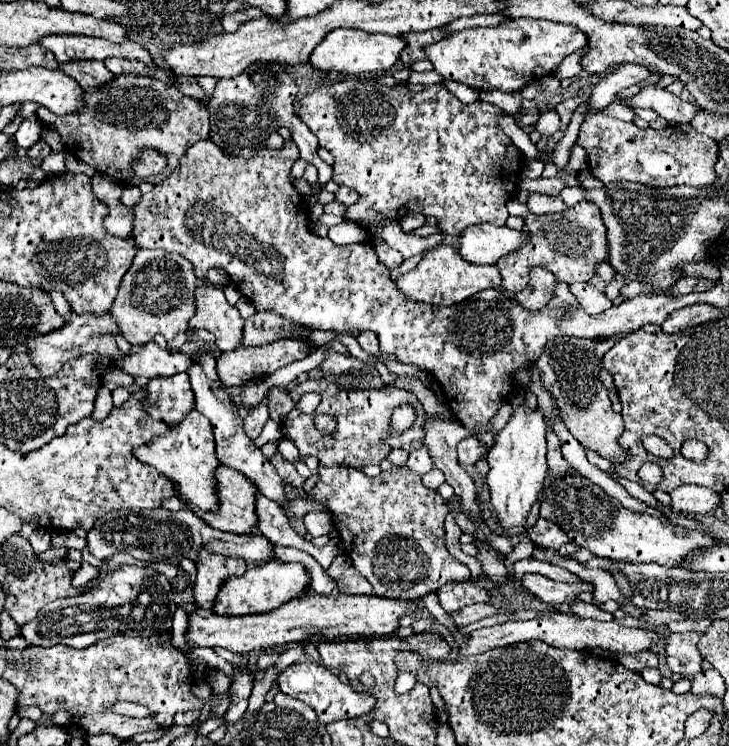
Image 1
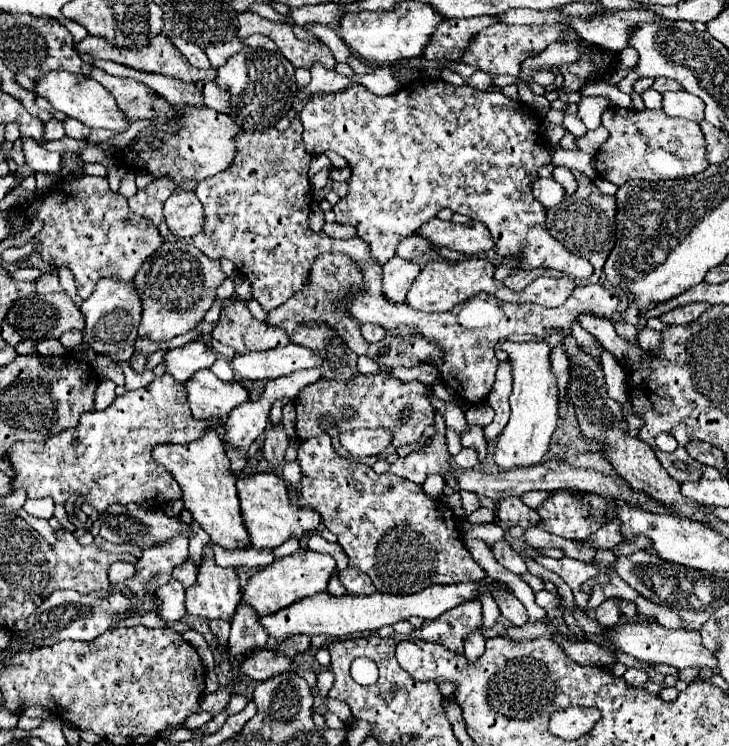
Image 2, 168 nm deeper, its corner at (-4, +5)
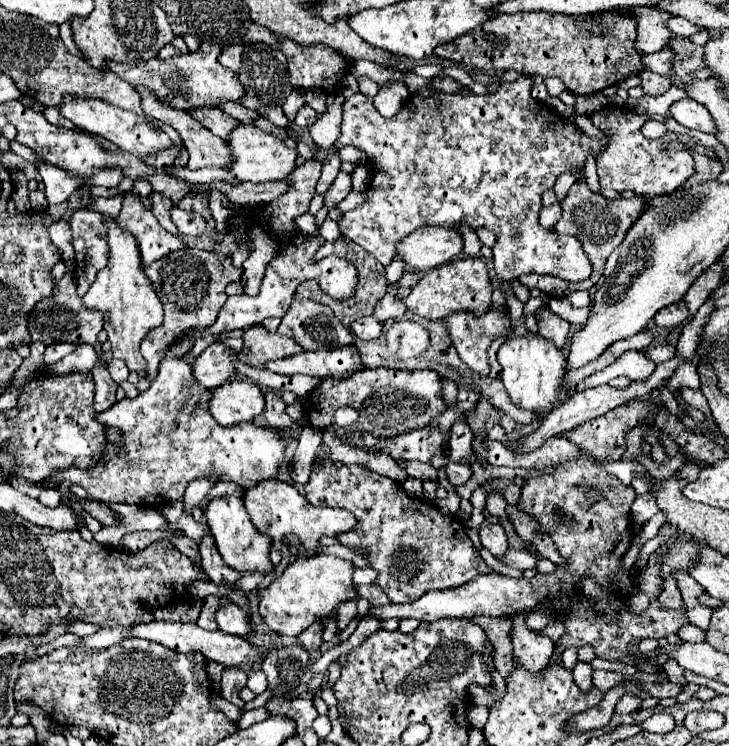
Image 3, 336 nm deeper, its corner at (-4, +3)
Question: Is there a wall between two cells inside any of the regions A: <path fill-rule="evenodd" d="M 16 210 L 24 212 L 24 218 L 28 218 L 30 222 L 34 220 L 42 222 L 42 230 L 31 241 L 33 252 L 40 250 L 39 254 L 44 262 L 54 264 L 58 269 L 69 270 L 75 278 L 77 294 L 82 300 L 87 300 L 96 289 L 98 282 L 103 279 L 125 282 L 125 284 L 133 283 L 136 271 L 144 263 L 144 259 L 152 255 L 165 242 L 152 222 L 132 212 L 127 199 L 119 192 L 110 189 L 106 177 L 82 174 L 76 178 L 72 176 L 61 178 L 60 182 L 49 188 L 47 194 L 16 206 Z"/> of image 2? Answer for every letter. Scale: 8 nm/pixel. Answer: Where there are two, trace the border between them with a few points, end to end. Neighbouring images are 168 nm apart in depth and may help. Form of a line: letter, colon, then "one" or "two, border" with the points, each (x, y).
A: one

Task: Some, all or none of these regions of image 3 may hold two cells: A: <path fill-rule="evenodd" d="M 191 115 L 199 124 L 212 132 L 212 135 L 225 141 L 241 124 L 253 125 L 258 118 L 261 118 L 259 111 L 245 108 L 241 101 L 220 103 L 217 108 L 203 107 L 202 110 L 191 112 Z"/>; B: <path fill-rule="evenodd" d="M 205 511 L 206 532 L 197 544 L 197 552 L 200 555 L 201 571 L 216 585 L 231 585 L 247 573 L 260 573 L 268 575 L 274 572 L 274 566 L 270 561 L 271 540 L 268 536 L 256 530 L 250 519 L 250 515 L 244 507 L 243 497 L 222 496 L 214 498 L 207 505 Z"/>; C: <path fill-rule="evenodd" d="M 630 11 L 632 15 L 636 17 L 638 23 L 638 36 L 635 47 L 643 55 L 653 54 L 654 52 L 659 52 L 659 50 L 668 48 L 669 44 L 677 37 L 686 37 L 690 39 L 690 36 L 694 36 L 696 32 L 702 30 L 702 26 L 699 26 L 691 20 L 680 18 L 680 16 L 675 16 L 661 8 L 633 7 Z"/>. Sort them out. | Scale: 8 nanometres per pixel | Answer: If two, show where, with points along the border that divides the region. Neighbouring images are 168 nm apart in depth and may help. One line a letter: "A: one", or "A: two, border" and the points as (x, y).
A: two, border (219, 107), (220, 110), (231, 115), (241, 123)
B: two, border (208, 526), (221, 559), (240, 575)
C: two, border (675, 16), (671, 17), (666, 22), (666, 25), (676, 37)

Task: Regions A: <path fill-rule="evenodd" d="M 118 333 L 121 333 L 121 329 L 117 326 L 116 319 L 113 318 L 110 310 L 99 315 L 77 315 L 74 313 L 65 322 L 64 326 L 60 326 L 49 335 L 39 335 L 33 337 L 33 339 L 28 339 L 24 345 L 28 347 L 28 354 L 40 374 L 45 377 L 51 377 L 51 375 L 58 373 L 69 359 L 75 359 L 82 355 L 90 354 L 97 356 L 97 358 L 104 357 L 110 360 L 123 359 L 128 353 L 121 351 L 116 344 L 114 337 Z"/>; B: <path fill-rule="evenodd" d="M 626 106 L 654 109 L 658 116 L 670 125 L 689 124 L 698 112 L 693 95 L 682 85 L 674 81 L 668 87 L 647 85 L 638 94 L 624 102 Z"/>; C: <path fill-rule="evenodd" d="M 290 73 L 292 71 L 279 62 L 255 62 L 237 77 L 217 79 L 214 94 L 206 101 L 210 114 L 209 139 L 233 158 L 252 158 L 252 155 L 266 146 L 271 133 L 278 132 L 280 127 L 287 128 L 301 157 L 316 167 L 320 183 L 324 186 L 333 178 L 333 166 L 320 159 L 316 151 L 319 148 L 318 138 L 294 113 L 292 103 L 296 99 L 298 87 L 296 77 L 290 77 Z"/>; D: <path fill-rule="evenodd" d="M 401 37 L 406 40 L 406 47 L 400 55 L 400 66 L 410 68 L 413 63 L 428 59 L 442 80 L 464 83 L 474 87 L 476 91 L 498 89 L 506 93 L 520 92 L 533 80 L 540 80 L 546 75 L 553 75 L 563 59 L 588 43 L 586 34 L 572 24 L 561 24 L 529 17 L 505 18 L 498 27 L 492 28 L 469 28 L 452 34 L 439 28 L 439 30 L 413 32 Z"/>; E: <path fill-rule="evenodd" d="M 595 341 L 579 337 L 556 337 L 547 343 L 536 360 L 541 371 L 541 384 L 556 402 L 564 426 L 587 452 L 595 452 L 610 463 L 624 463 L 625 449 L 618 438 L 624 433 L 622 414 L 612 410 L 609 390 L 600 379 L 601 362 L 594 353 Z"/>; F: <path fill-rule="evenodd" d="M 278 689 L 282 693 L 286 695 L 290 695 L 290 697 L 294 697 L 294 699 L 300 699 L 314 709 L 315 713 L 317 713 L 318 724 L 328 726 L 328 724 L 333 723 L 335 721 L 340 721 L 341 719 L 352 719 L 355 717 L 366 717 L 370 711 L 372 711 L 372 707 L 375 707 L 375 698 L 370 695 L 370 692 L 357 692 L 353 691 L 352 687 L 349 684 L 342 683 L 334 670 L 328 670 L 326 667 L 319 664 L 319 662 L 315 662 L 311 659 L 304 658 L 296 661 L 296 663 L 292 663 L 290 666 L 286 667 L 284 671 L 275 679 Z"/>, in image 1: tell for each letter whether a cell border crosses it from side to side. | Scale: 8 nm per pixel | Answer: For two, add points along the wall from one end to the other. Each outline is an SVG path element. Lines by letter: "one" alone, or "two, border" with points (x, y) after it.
A: one
B: two, border (664, 88), (686, 101), (694, 102)
C: one
D: two, border (448, 33), (444, 38), (430, 44), (424, 50), (427, 58)
E: one
F: one

